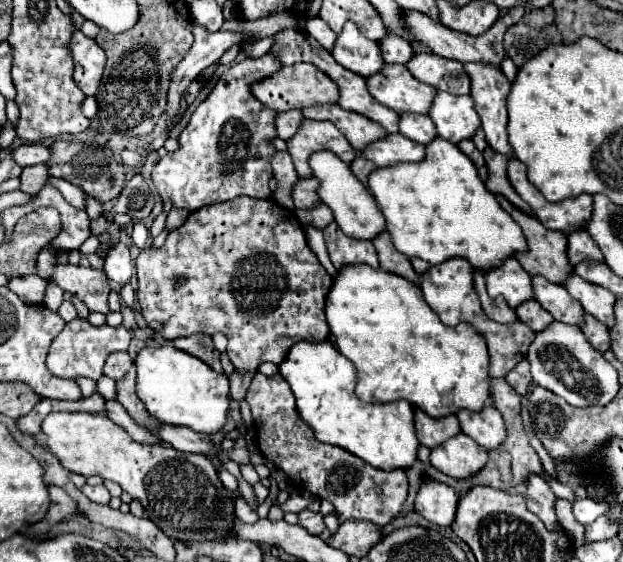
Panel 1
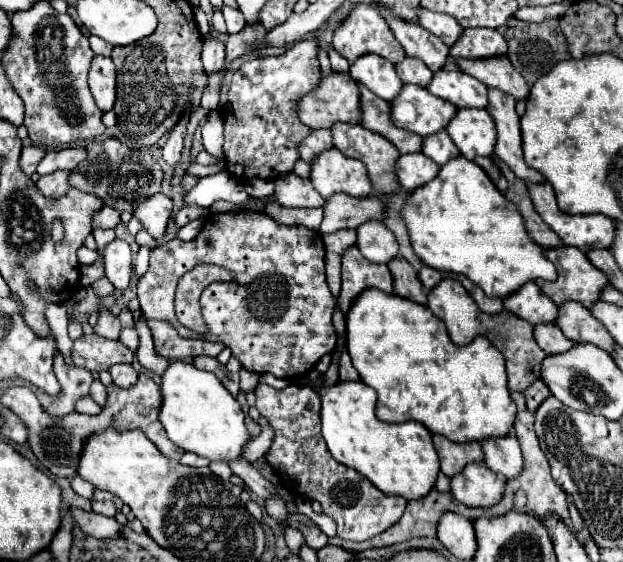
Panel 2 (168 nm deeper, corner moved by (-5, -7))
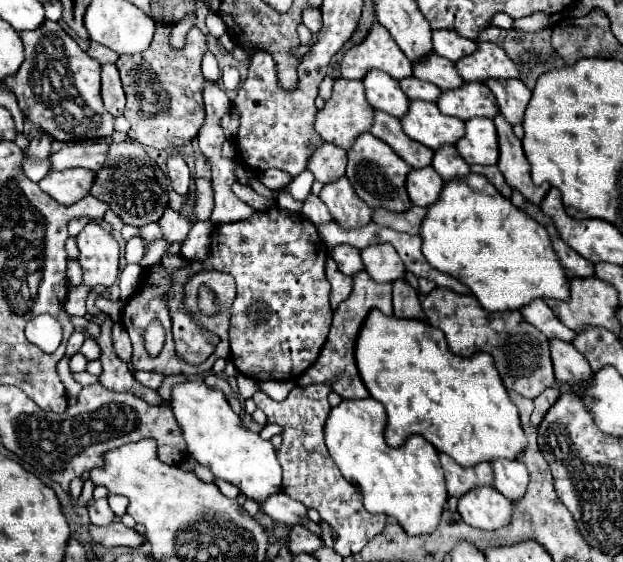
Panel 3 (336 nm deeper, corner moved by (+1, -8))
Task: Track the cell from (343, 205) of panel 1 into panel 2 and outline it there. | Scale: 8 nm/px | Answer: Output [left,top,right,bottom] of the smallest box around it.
[357,220,399,264]

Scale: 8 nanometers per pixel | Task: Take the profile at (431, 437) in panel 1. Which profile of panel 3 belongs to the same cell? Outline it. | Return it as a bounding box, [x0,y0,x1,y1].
[439,455,493,497]

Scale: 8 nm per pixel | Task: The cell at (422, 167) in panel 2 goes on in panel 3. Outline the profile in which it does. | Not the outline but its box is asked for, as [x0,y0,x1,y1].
[407,167,443,207]

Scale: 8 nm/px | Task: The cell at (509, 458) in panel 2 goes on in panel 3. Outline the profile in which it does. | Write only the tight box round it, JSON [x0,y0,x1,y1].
[491,459,529,503]

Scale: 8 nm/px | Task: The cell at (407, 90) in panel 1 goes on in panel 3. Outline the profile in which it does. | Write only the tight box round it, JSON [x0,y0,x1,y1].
[401,101,465,151]

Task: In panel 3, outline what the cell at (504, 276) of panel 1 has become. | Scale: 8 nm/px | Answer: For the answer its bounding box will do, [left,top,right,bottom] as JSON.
[521,299,575,343]

